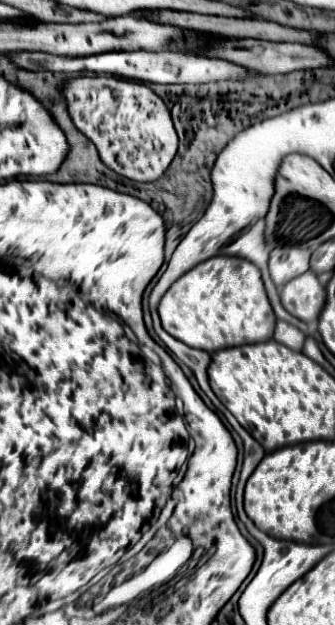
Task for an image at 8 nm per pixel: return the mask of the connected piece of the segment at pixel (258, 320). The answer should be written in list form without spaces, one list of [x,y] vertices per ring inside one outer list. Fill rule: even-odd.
[[[215,255],[181,275],[161,297],[159,317],[169,335],[209,353],[267,341],[273,337],[275,327],[275,315],[267,301],[259,269],[247,259],[227,255]]]

